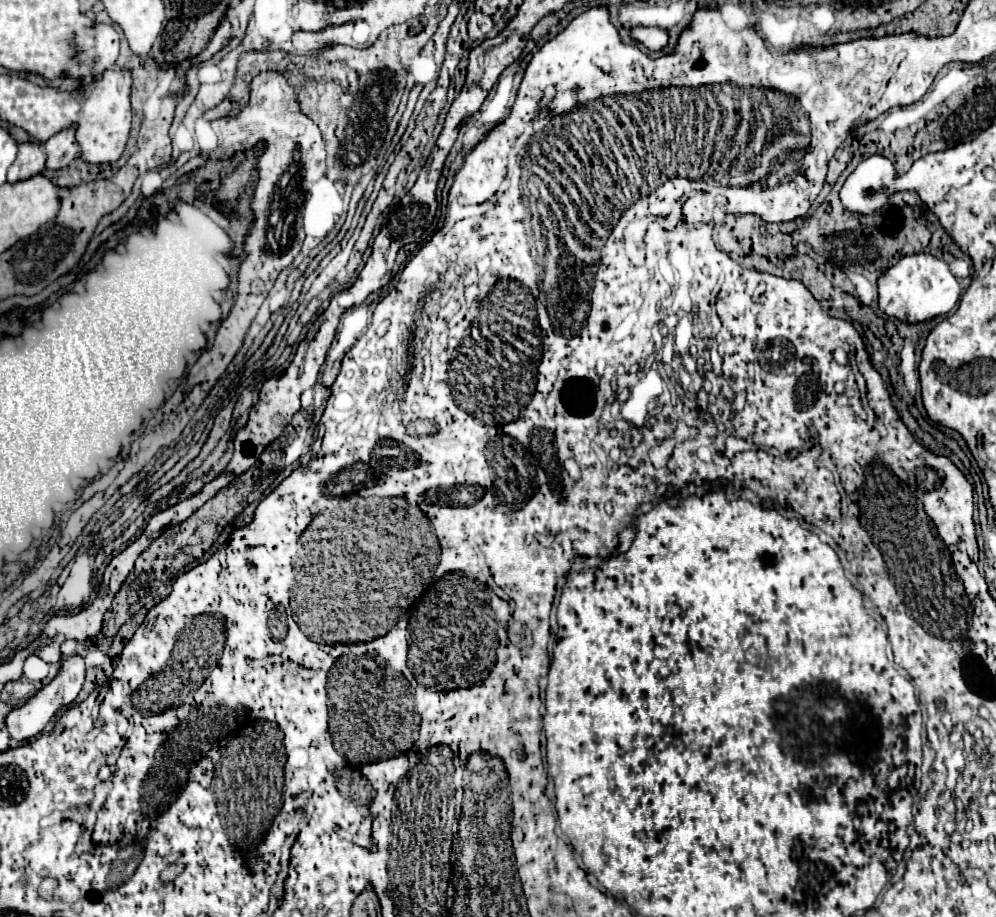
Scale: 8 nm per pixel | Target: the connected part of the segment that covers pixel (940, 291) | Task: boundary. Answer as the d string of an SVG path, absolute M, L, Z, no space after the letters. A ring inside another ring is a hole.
M912 254L900 258L896 266L882 274L878 284L880 310L904 324L920 324L940 314L948 314L960 298L958 280L950 272L948 264L940 258L934 258L932 254Z

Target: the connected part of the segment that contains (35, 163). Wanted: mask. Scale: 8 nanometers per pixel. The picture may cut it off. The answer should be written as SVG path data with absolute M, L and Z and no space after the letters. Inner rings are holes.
M38 142L20 144L18 156L8 170L8 182L14 184L14 182L28 180L28 178L44 172L44 162L46 162L46 154L44 154L42 144L38 144Z

